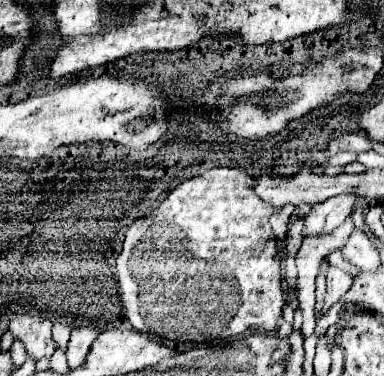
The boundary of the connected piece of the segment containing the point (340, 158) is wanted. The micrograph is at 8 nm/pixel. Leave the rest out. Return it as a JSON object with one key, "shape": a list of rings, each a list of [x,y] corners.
{"shape":[[[338,152],[336,155],[329,158],[326,167],[330,166],[342,166],[348,163],[355,162],[357,160],[357,154],[353,152]]]}

